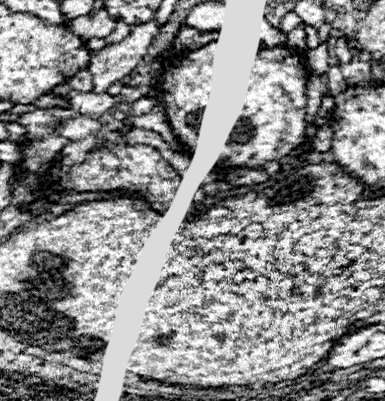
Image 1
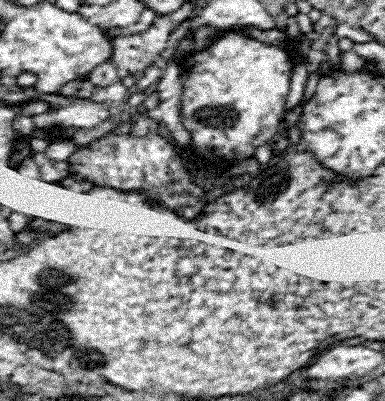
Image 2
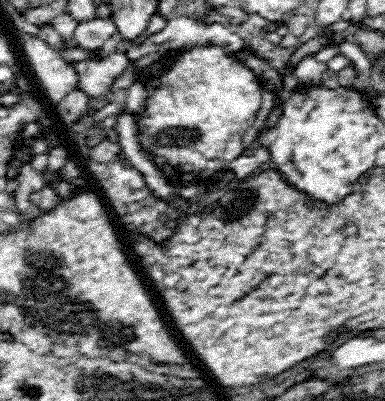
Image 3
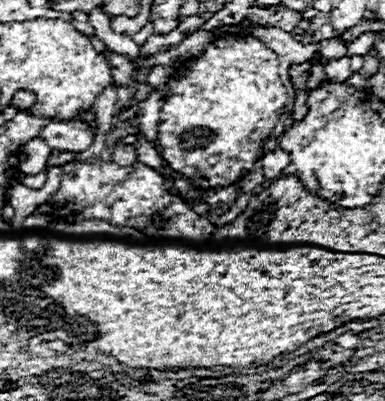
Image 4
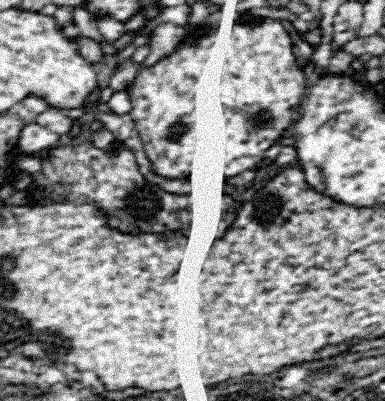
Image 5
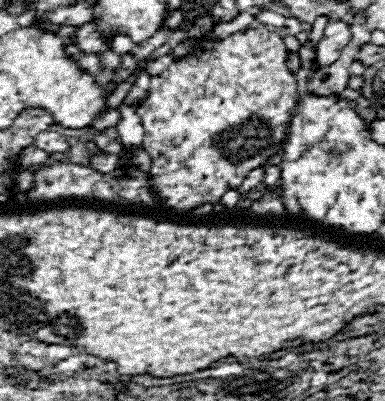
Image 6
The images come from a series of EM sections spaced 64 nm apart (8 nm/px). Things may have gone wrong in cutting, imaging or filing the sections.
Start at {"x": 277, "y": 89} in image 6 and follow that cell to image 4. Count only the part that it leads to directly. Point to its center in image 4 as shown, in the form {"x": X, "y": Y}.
{"x": 219, "y": 107}

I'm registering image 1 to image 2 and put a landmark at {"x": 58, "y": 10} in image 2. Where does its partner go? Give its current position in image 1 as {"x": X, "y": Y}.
{"x": 40, "y": 17}

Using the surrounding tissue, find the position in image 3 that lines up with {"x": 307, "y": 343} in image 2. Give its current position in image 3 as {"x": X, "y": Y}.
{"x": 314, "y": 332}

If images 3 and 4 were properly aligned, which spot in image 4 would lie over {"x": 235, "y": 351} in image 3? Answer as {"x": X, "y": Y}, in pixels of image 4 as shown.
{"x": 238, "y": 329}

